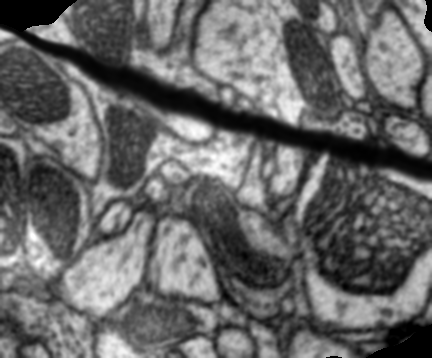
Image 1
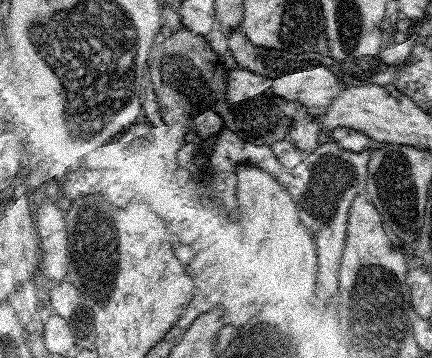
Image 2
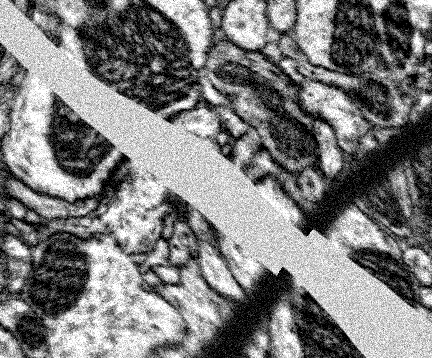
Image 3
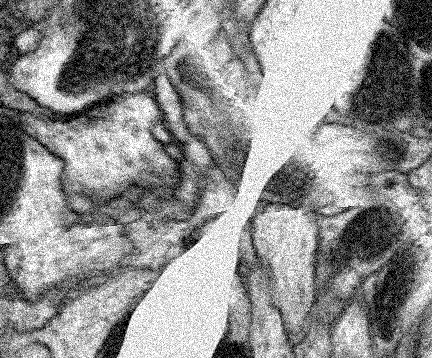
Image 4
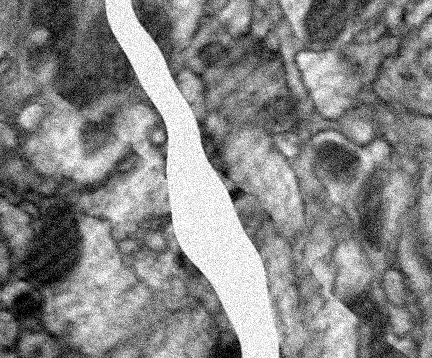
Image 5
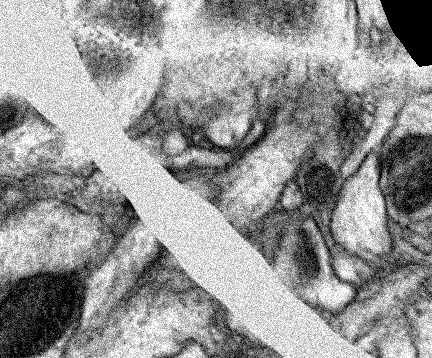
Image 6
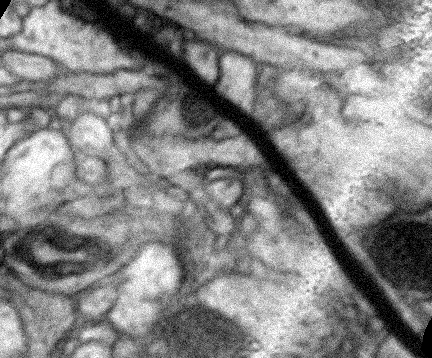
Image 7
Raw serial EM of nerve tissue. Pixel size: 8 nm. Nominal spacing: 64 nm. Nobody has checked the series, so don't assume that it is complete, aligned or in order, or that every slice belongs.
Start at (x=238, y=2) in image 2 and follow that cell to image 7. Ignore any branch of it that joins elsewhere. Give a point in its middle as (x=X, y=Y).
(x=24, y=67)

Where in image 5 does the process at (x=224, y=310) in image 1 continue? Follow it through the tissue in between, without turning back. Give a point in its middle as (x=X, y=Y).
(x=261, y=24)

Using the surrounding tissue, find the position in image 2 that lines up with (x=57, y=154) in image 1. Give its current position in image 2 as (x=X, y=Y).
(x=389, y=226)

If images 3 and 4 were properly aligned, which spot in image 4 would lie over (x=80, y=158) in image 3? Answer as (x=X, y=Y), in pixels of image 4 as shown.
(x=78, y=85)

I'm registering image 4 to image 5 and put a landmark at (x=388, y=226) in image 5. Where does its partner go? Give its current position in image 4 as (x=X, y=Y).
(x=399, y=314)

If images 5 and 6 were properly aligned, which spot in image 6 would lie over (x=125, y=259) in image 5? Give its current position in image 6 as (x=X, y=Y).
(x=134, y=131)

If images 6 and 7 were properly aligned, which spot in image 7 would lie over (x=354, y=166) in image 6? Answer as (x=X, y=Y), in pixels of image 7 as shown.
(x=166, y=82)

